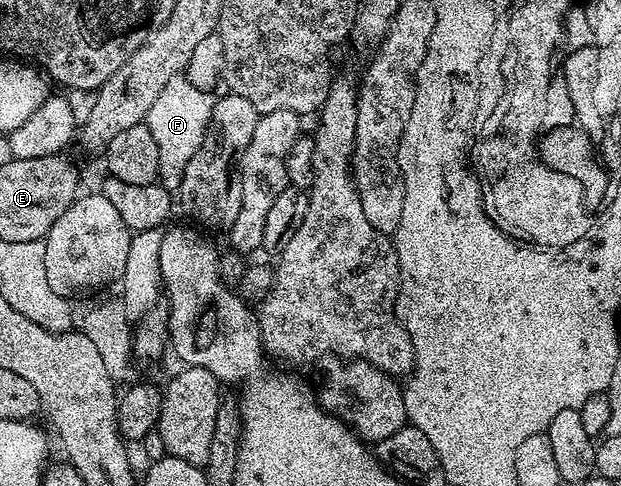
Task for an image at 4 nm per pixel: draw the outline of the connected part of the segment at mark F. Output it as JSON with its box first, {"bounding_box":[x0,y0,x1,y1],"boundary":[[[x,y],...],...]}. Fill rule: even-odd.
{"bounding_box":[144,73,215,191],"boundary":[[[185,73],[177,74],[168,84],[164,84],[164,92],[156,96],[152,108],[148,108],[144,125],[148,132],[152,132],[152,140],[156,140],[156,152],[158,153],[157,181],[168,191],[177,191],[182,183],[184,168],[192,156],[200,148],[200,144],[206,135],[206,129],[210,126],[212,108],[215,104],[213,97],[209,98],[205,89],[193,86]]]}

